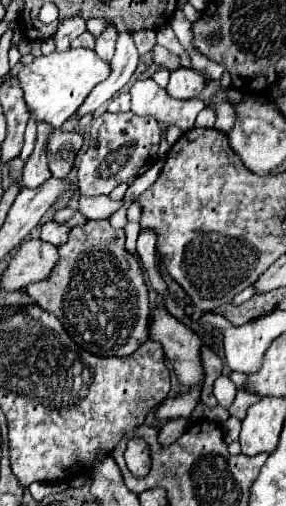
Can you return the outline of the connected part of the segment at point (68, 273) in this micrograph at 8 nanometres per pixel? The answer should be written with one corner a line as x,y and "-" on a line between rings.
108,219
88,221
82,227
70,231
70,239
64,247
58,247
60,265
56,265
52,277
42,283
32,283
26,287
28,295
44,309
54,313
64,325
66,333
86,351
100,357
124,357
134,353
144,341
148,341
148,289
142,279
142,269
138,259
130,255
124,247
124,231
112,229

